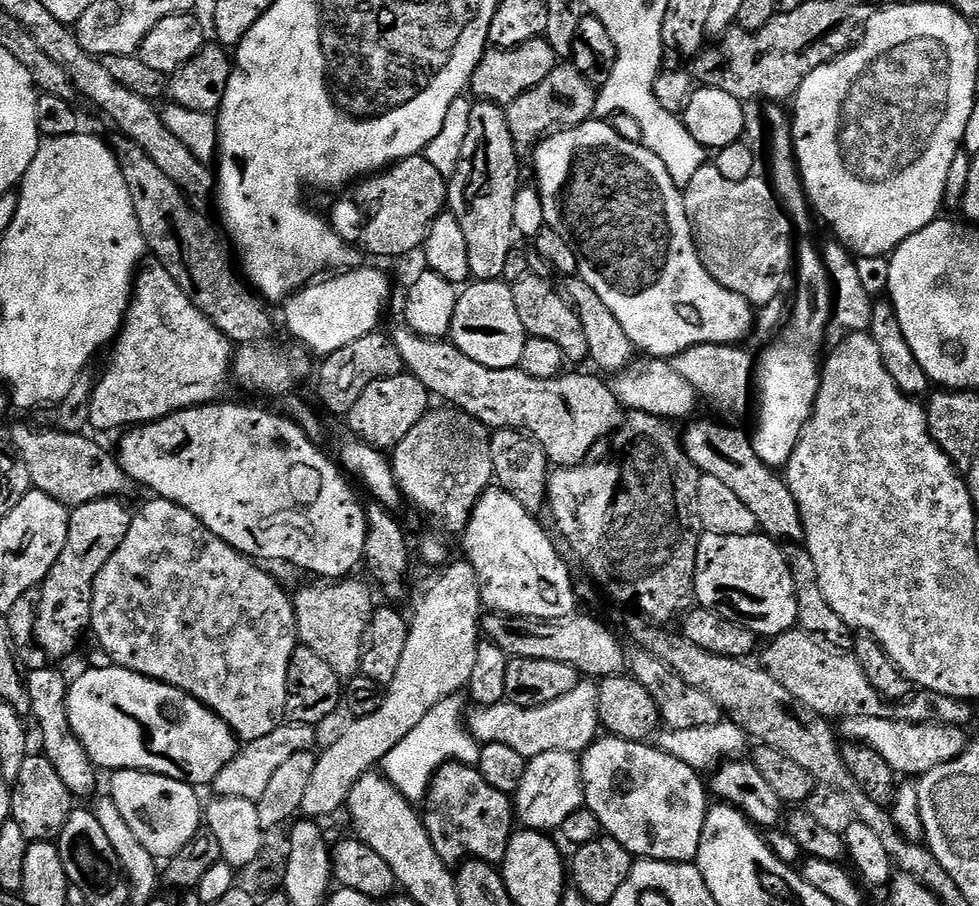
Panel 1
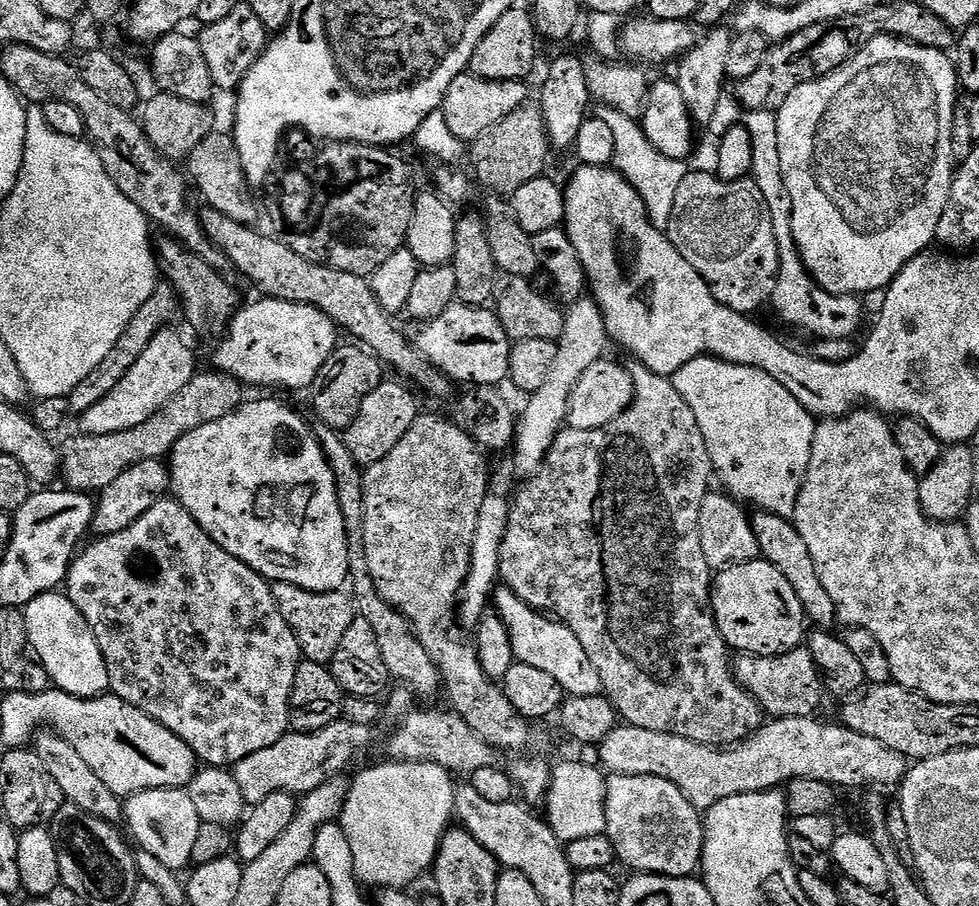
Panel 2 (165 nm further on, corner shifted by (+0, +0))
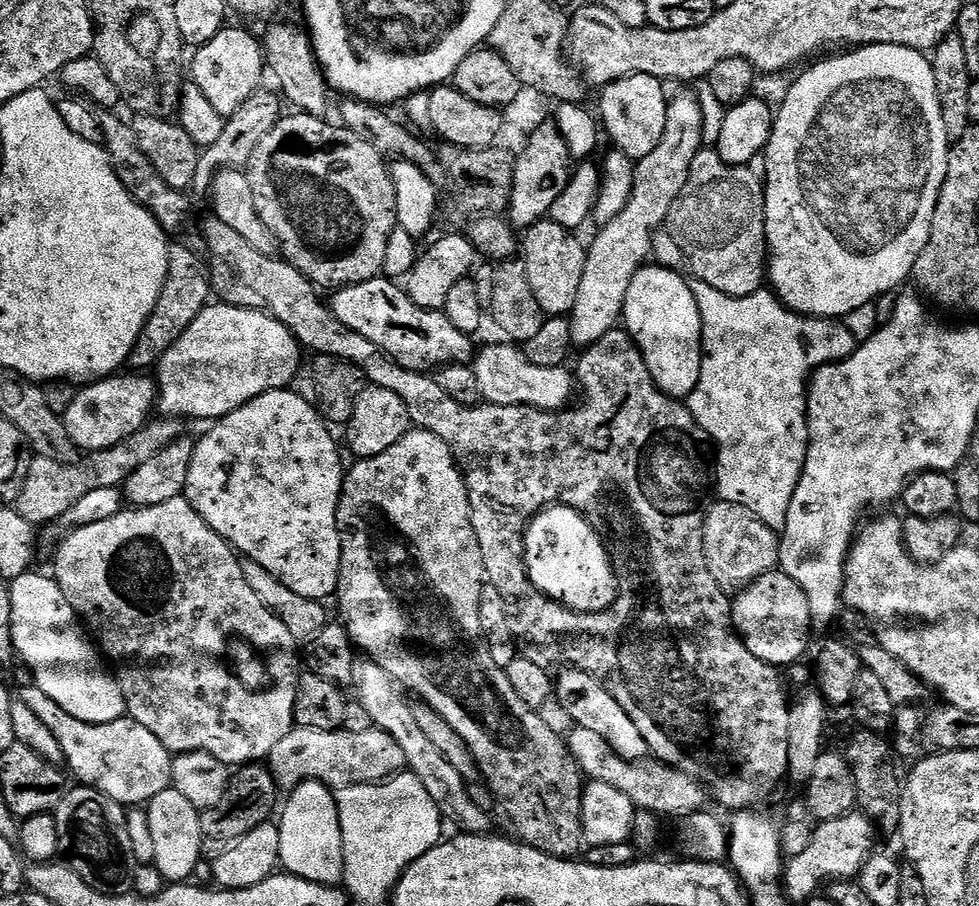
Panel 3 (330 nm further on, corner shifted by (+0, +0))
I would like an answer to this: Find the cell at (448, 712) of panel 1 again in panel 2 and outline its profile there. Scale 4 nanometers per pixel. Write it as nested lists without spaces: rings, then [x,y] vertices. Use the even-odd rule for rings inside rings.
[[[388,762],[392,764],[376,764],[373,768],[364,768],[356,777],[353,778],[352,784],[347,785],[346,795],[344,798],[344,811],[338,817],[338,823],[344,829],[346,838],[350,842],[350,854],[354,854],[354,870],[356,871],[359,883],[367,886],[373,884],[373,889],[382,888],[402,888],[407,889],[408,884],[412,884],[416,880],[416,876],[420,876],[424,871],[433,867],[436,851],[440,848],[440,840],[444,833],[448,831],[454,820],[454,813],[458,808],[458,800],[456,804],[456,784],[452,781],[452,776],[443,768],[440,762]]]

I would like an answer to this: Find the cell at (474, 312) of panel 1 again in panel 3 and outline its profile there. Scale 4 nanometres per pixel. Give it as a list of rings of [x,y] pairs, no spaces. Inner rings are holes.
[[[377,278],[361,284],[349,284],[335,289],[331,295],[330,307],[336,317],[347,328],[362,334],[364,338],[370,338],[370,342],[377,344],[406,370],[428,374],[446,364],[473,363],[473,337],[454,326],[443,311],[414,306],[408,293],[395,279]]]

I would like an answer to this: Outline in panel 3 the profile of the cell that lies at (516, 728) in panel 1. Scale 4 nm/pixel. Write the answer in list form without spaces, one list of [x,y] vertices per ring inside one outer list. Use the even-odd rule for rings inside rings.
[[[292,727],[290,734],[274,746],[266,761],[267,771],[272,773],[281,789],[291,790],[305,780],[316,780],[333,790],[352,788],[355,784],[383,782],[405,767],[402,746],[390,738],[390,734],[373,730],[366,735],[346,731],[323,732],[309,728]],[[365,748],[365,752],[363,752]],[[364,756],[364,760],[362,759]],[[376,780],[376,781],[372,781]]]

